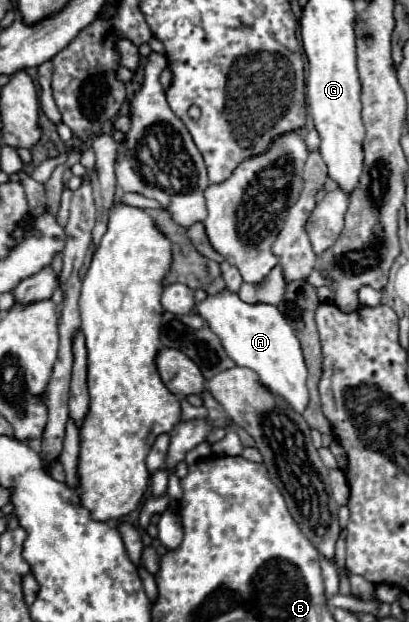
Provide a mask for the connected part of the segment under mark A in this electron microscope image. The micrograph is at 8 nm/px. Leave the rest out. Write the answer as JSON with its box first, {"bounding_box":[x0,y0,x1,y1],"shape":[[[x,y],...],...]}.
{"bounding_box":[195,288,307,412],"shape":[[[229,288],[207,296],[203,302],[195,306],[197,314],[201,314],[211,330],[221,338],[225,352],[237,366],[251,368],[259,374],[263,386],[273,390],[275,394],[281,394],[293,410],[303,412],[307,406],[307,368],[303,362],[299,340],[285,320],[285,316],[277,310],[273,304],[249,304],[243,302],[237,292],[231,292]]]}

